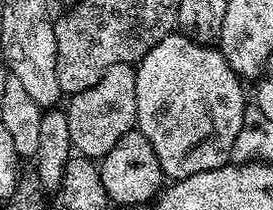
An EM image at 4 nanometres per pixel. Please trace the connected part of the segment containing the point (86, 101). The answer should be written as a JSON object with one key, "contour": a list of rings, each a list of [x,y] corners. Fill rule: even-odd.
{"contour":[[[117,64],[112,66],[92,86],[83,92],[75,92],[69,97],[70,105],[65,105],[64,111],[68,118],[68,134],[75,153],[101,158],[124,138],[134,127],[138,118],[136,114],[136,68],[132,64]]]}

